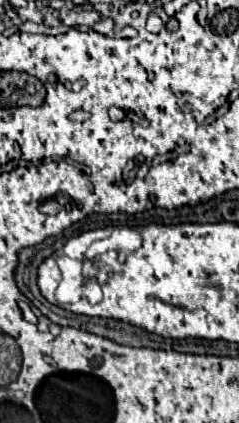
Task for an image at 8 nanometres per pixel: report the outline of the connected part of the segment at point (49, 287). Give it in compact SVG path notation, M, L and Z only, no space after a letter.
M47 257L37 267L37 285L39 285L39 291L53 305L59 305L59 303L55 303L55 295L53 293L55 293L55 289L57 289L61 279L63 279L63 275L61 275L61 271L59 271L59 267L57 267L53 257Z

